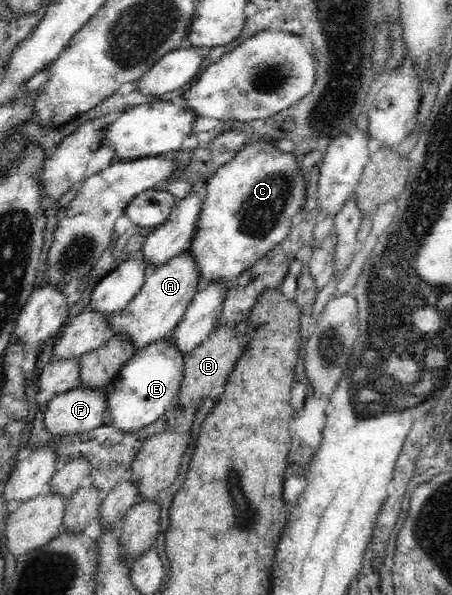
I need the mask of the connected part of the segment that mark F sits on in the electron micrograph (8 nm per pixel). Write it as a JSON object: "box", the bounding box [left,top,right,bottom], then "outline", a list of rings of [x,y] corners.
{"box":[45,386,110,438],"outline":[[[76,386],[48,402],[45,413],[45,430],[53,438],[83,434],[104,424],[103,416],[110,408],[107,388]]]}

